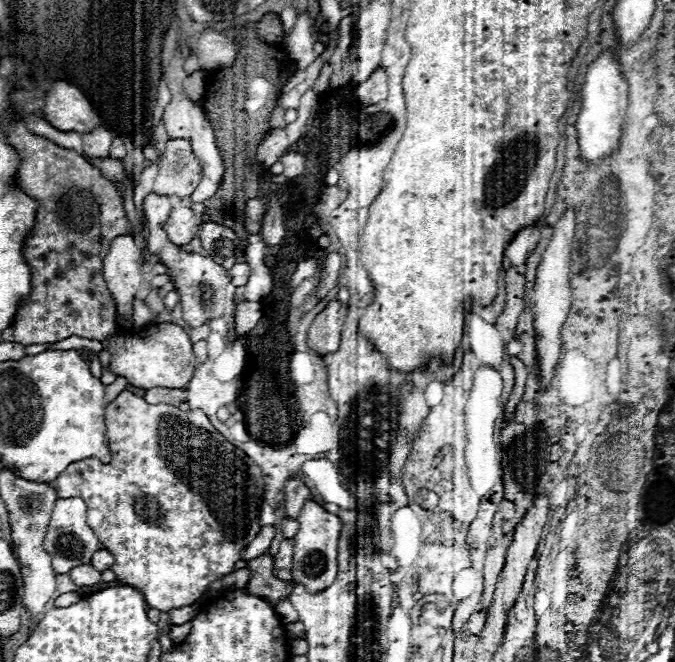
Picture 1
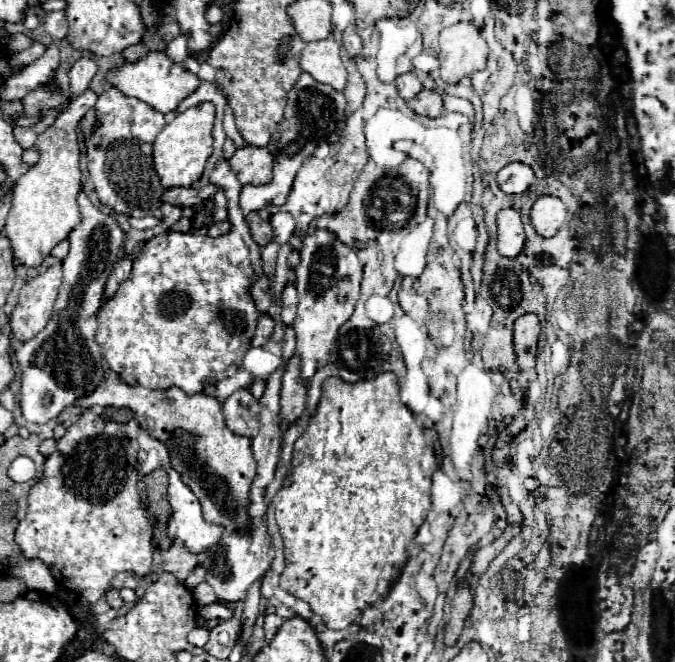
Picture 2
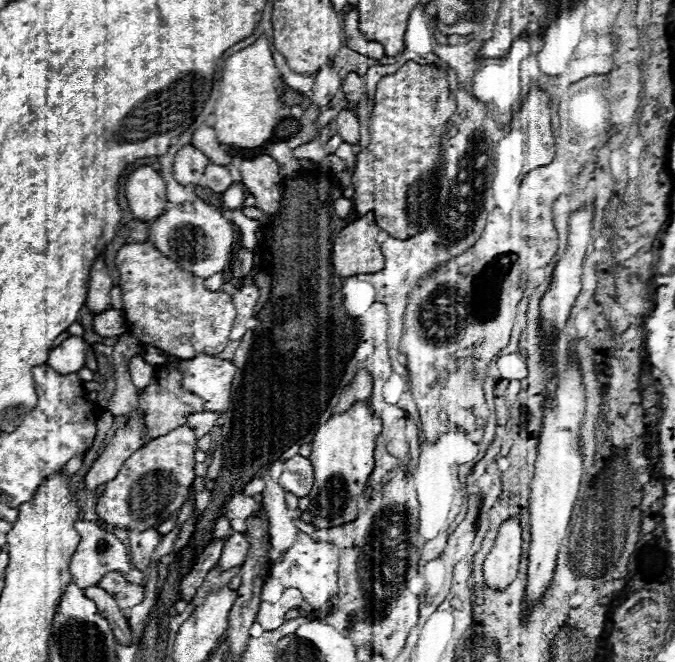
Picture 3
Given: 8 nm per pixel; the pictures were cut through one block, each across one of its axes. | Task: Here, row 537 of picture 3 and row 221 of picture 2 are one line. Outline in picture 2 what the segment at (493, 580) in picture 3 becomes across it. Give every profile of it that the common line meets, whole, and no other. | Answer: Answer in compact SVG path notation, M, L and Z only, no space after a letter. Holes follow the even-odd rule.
M512 208L498 212L498 252L506 258L516 258L524 252L524 226L520 214Z

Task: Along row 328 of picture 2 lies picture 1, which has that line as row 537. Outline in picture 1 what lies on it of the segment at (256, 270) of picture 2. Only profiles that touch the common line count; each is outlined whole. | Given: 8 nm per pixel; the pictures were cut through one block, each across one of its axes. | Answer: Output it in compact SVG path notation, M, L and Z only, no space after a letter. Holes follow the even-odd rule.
M122 392L106 406L104 418L112 462L102 464L92 458L70 464L52 482L52 488L58 498L84 498L88 506L88 526L114 556L114 566L110 570L122 584L138 588L150 608L170 612L190 606L200 600L210 582L234 570L242 548L256 538L264 494L262 472L258 468L256 482L256 464L240 448L230 444L198 408L182 410L172 404L148 404L142 396Z

